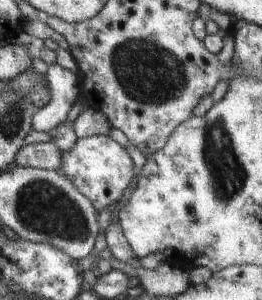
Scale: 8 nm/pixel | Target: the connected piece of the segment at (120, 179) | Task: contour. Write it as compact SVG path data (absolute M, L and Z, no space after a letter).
M110 136L79 138L69 150L61 152L61 174L69 178L69 182L93 204L96 212L100 213L121 198L121 194L135 176L133 161L127 151Z

